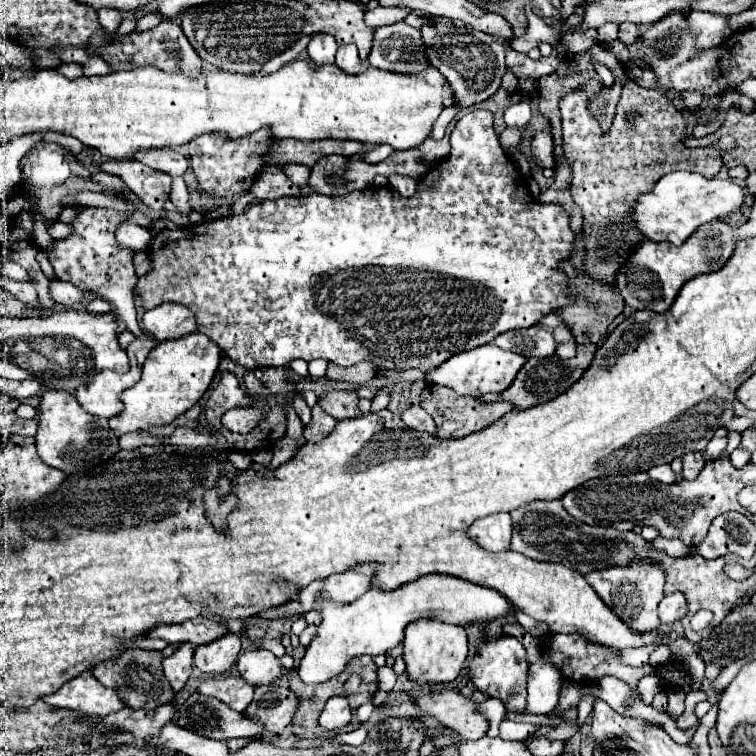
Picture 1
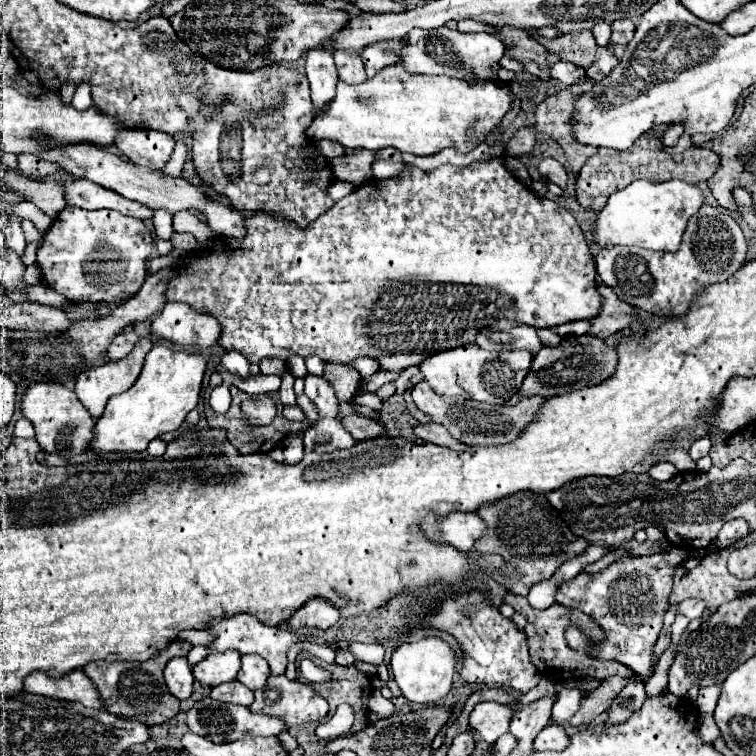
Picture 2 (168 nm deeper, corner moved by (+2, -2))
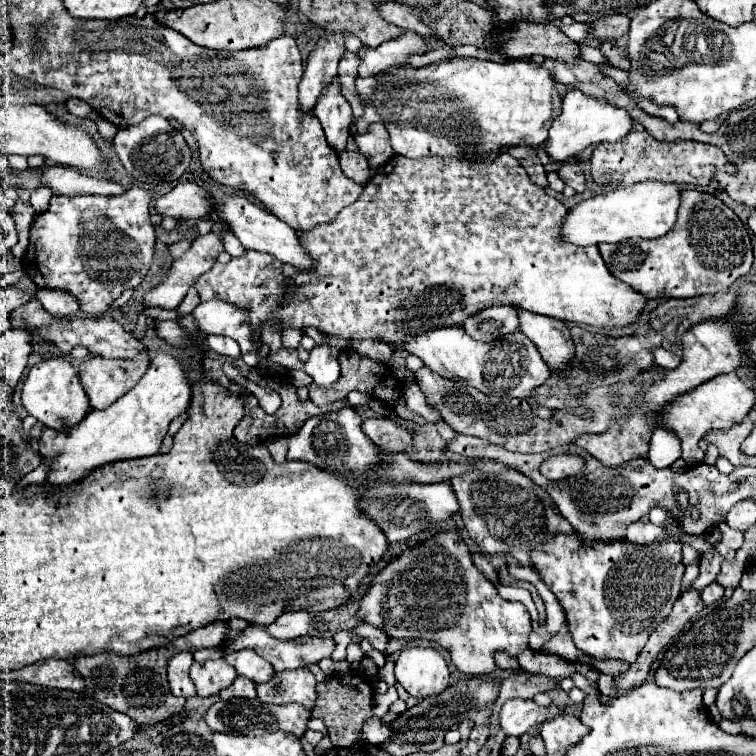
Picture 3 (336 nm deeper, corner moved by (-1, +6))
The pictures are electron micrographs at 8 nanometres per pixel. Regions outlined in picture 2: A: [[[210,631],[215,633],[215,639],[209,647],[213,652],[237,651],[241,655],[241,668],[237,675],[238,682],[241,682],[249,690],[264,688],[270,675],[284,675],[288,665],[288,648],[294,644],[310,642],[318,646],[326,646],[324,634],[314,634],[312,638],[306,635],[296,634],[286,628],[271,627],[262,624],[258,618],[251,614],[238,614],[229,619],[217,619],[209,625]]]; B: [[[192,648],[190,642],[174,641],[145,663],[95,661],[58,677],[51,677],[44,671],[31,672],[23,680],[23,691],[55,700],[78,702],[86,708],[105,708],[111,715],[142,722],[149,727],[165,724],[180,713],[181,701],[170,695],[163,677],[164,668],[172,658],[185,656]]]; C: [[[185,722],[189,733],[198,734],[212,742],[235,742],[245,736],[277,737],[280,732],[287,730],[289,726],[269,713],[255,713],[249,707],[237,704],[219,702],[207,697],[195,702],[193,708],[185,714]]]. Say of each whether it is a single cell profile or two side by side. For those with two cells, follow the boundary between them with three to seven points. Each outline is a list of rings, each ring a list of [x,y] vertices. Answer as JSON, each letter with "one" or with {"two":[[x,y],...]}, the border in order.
{"A":{"two":[[241,655],[245,653],[258,654],[266,662],[271,674]]},"B":{"two":[[82,669],[81,671],[91,681],[97,691],[104,707]]},"C":"one"}

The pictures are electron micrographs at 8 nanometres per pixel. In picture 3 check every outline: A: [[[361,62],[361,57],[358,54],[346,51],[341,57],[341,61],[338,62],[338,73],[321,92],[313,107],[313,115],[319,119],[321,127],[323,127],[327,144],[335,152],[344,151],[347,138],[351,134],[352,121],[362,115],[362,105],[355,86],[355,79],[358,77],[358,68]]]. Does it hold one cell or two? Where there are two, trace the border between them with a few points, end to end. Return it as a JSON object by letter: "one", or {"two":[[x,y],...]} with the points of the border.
{"A":{"two":[[337,73],[341,93],[350,106],[354,118]]}}

